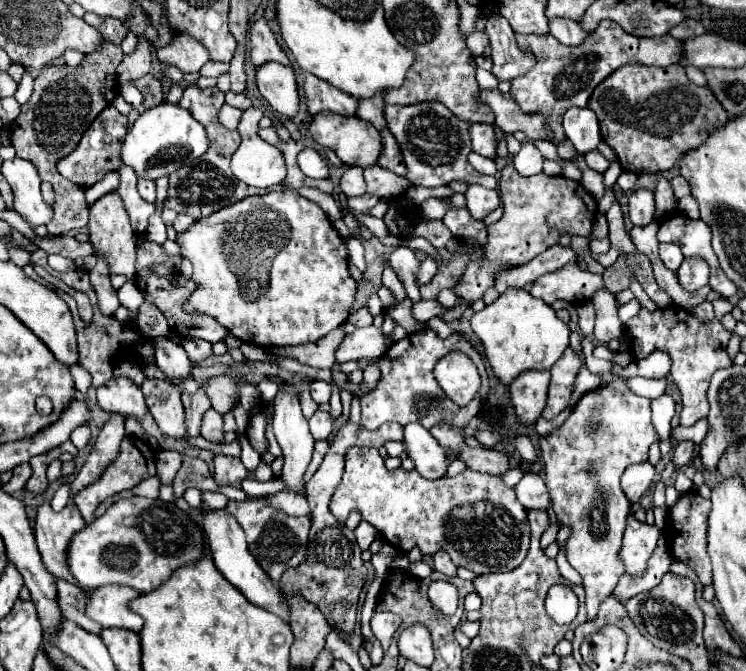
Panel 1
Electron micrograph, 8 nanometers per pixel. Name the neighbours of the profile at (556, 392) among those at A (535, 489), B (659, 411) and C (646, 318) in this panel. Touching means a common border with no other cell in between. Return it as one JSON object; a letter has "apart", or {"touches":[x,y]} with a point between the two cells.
{"A":"apart","B":"apart","C":"apart"}

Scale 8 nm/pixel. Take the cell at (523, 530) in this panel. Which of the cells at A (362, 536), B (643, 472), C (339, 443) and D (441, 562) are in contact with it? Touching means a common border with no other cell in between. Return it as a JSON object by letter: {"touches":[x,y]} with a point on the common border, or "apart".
{"A":{"touches":[372,525]},"B":"apart","C":{"touches":[341,479]},"D":{"touches":[448,553]}}

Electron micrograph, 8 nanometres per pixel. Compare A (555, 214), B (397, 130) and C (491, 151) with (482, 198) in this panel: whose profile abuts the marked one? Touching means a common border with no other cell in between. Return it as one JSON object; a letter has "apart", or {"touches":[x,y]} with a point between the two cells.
{"A":{"touches":[499,196]},"B":{"touches":[483,186]},"C":"apart"}

